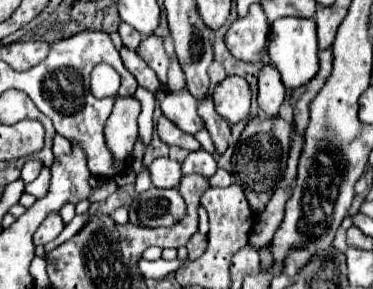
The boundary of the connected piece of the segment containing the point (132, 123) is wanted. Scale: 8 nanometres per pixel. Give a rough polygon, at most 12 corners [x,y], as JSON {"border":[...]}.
{"border":[[117,98],[105,126],[107,146],[119,162],[137,140],[141,104]]}

